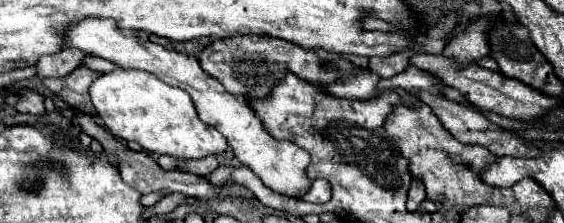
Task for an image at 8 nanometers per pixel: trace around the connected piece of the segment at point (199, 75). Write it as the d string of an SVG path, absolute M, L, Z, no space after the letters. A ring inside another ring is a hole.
M84 18L82 22L70 26L66 30L64 38L66 38L66 46L70 46L70 48L80 48L86 54L106 58L122 68L146 70L146 72L158 76L168 86L176 86L176 88L188 92L194 102L194 108L198 112L198 118L204 124L216 128L228 140L228 146L236 152L236 158L244 166L248 166L270 190L274 190L282 196L288 196L288 198L298 198L300 194L306 194L306 190L310 190L312 180L306 176L306 166L310 164L310 154L306 154L306 150L294 146L294 142L278 142L276 138L272 138L264 130L264 126L262 126L260 118L254 114L254 110L248 104L244 104L244 100L240 102L236 96L228 94L216 78L206 76L206 72L200 68L196 56L166 50L164 46L154 44L150 40L140 40L132 30L118 28L114 20L104 20L104 18Z

